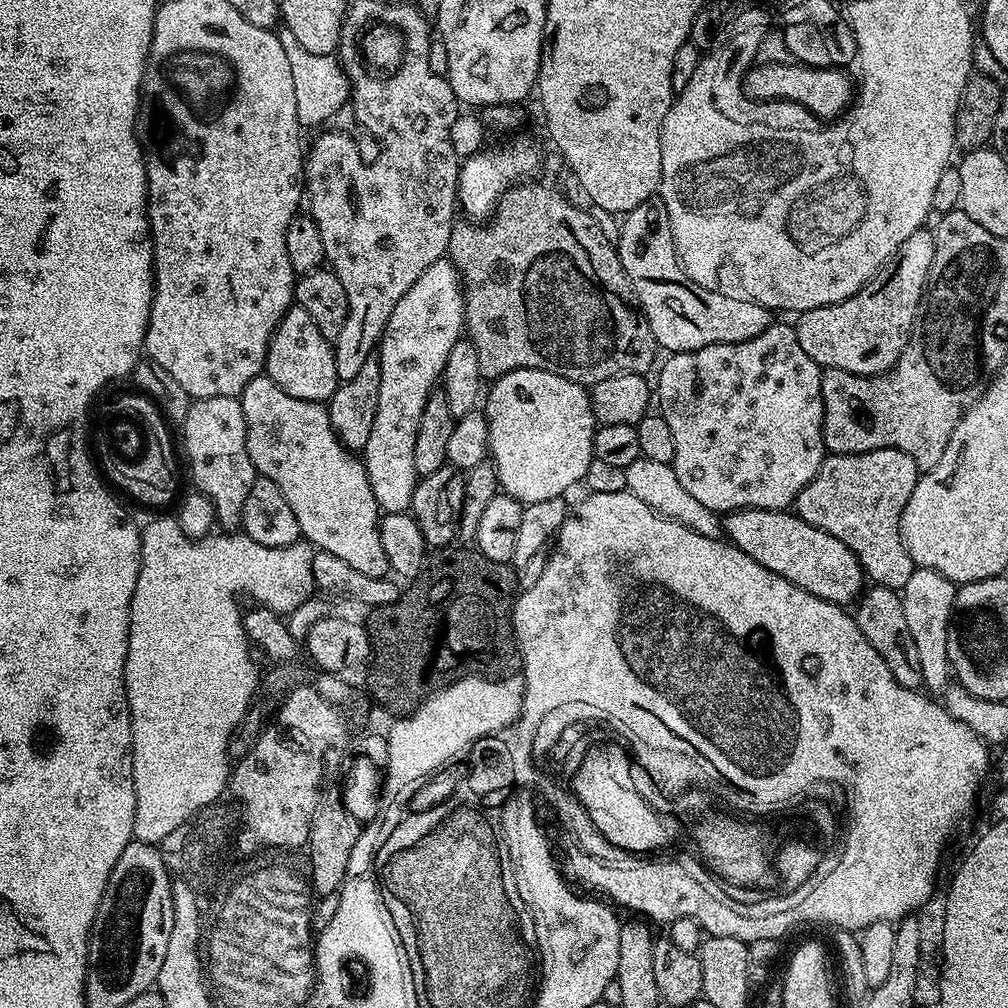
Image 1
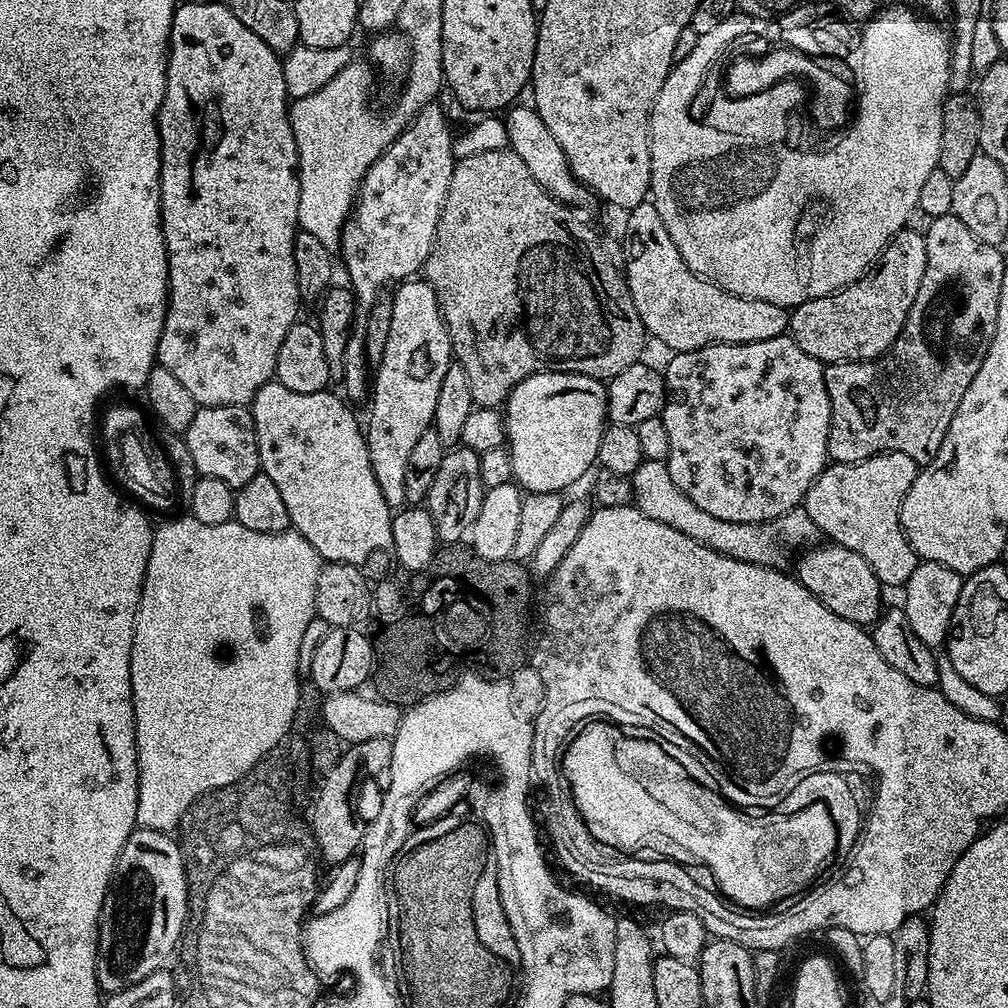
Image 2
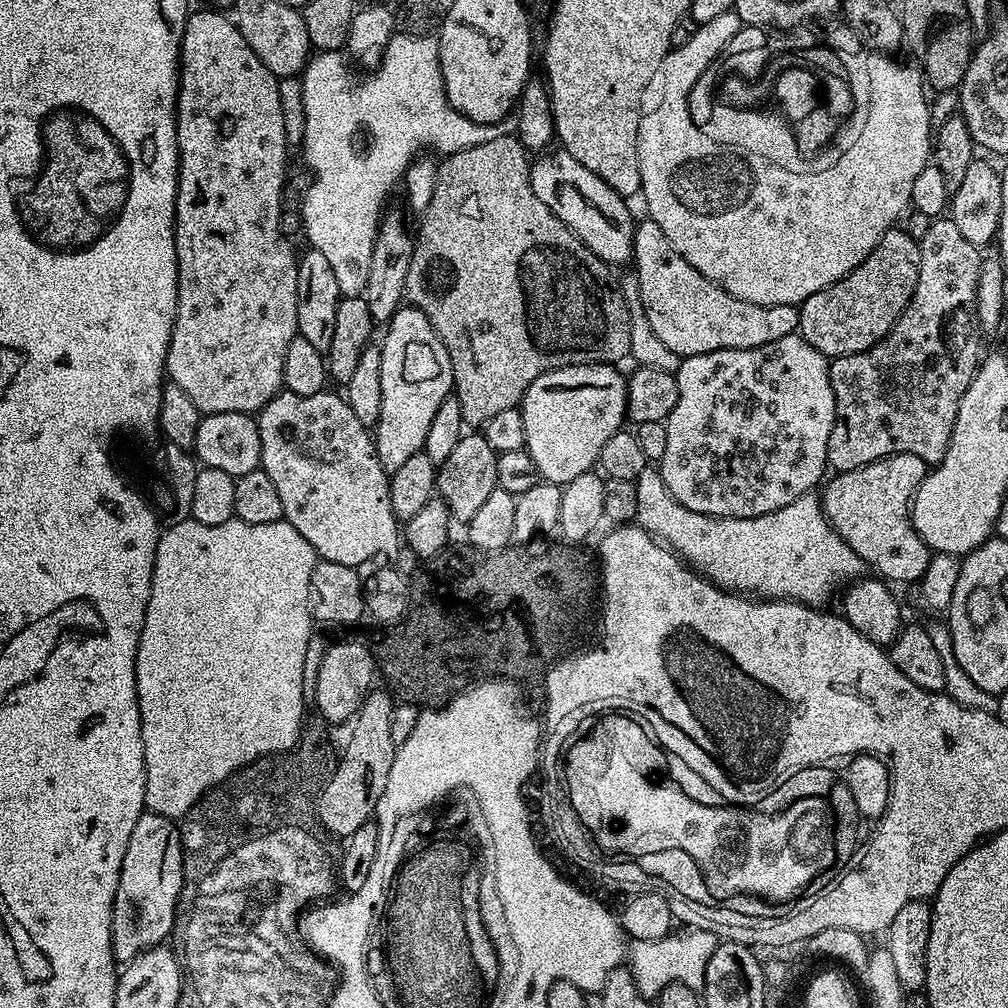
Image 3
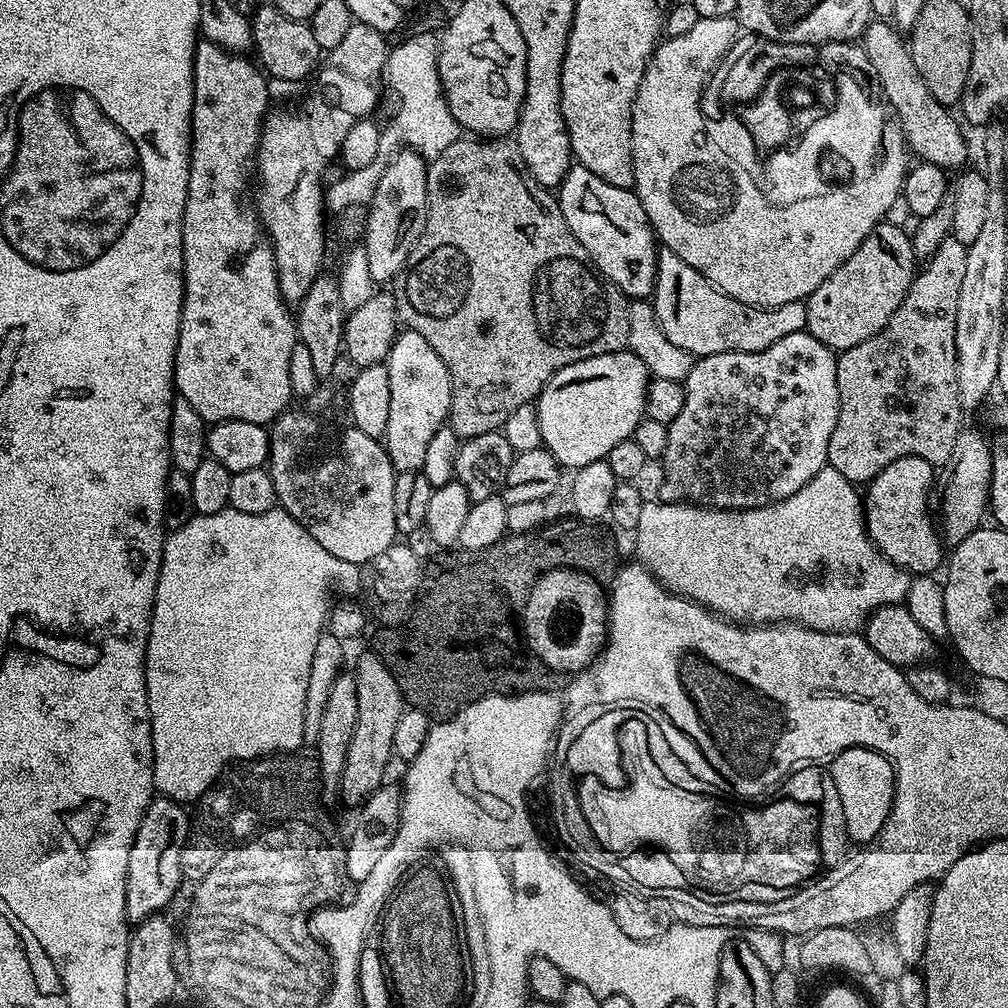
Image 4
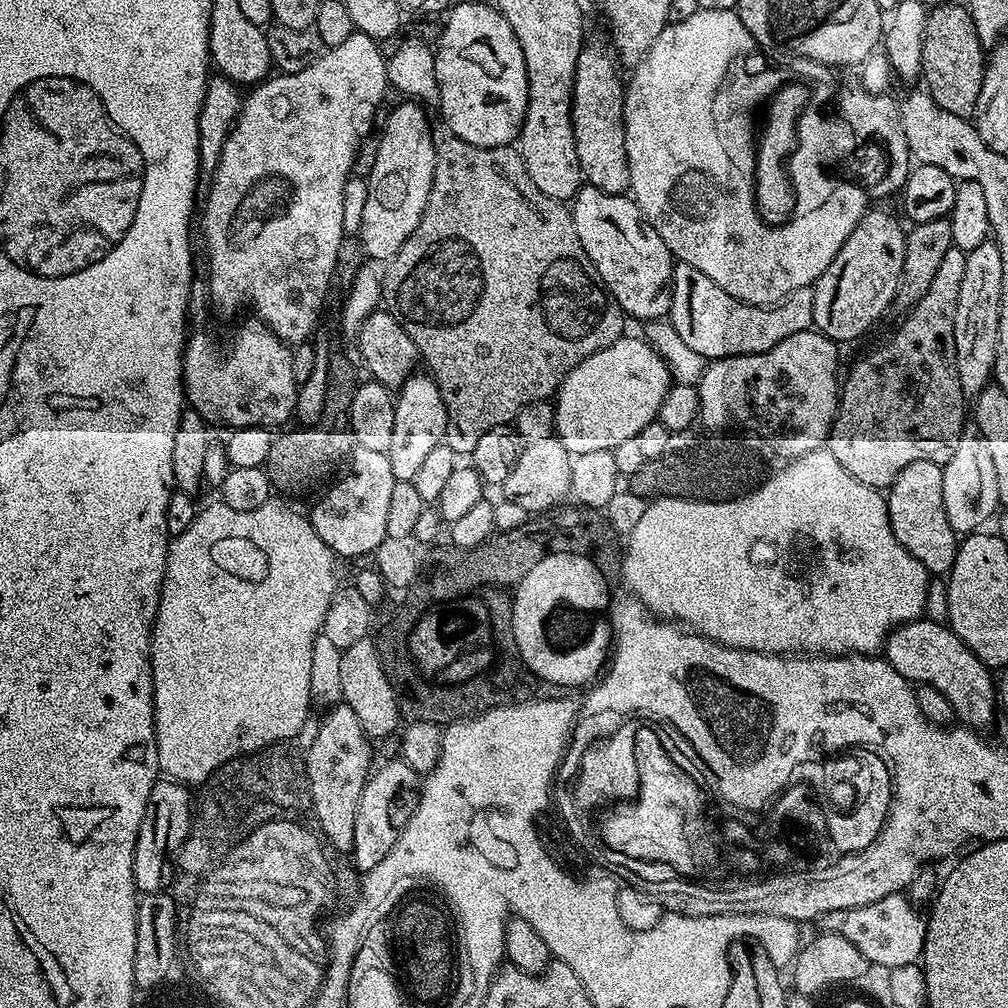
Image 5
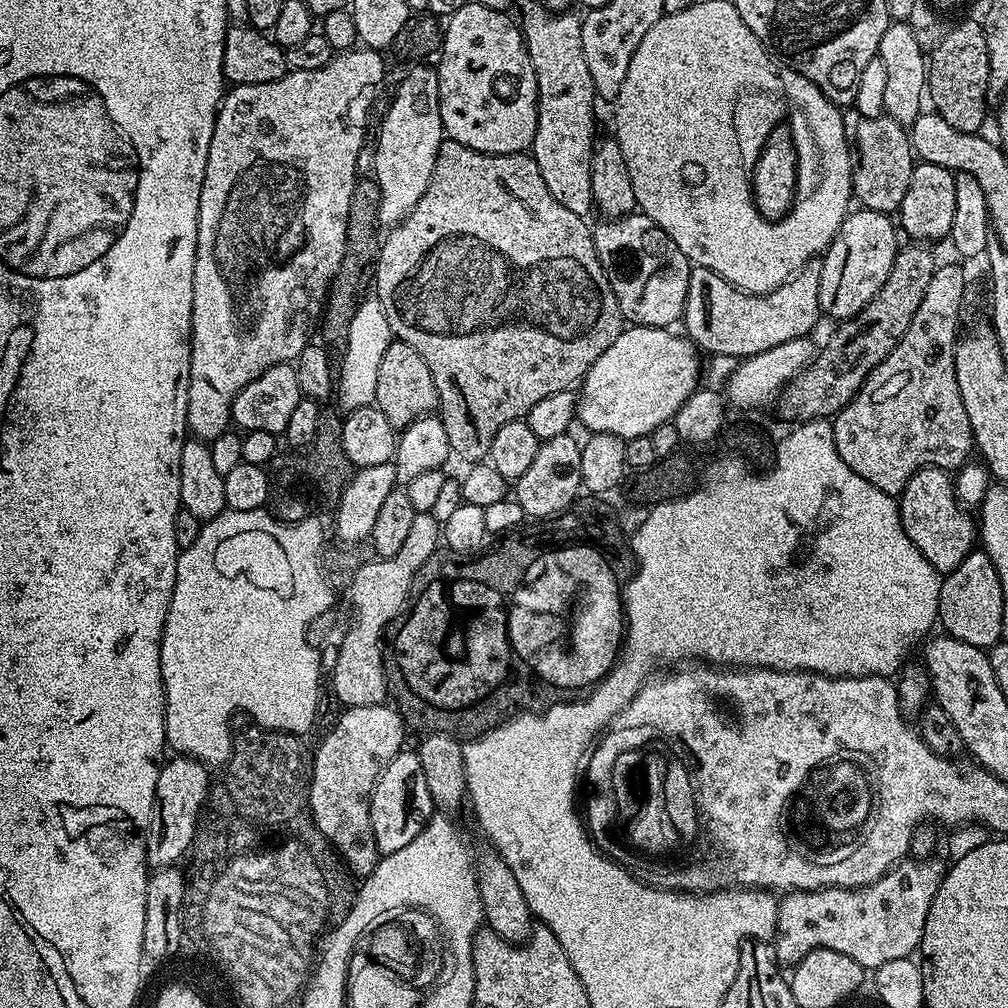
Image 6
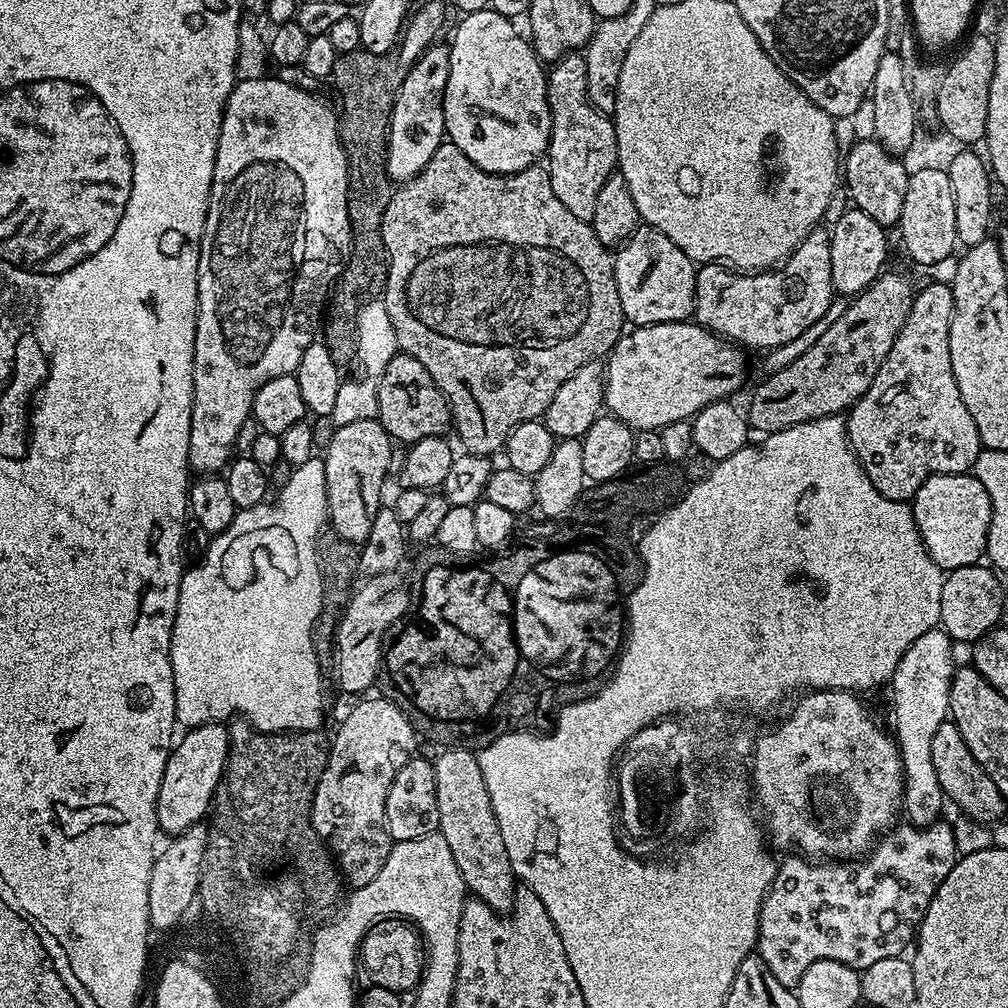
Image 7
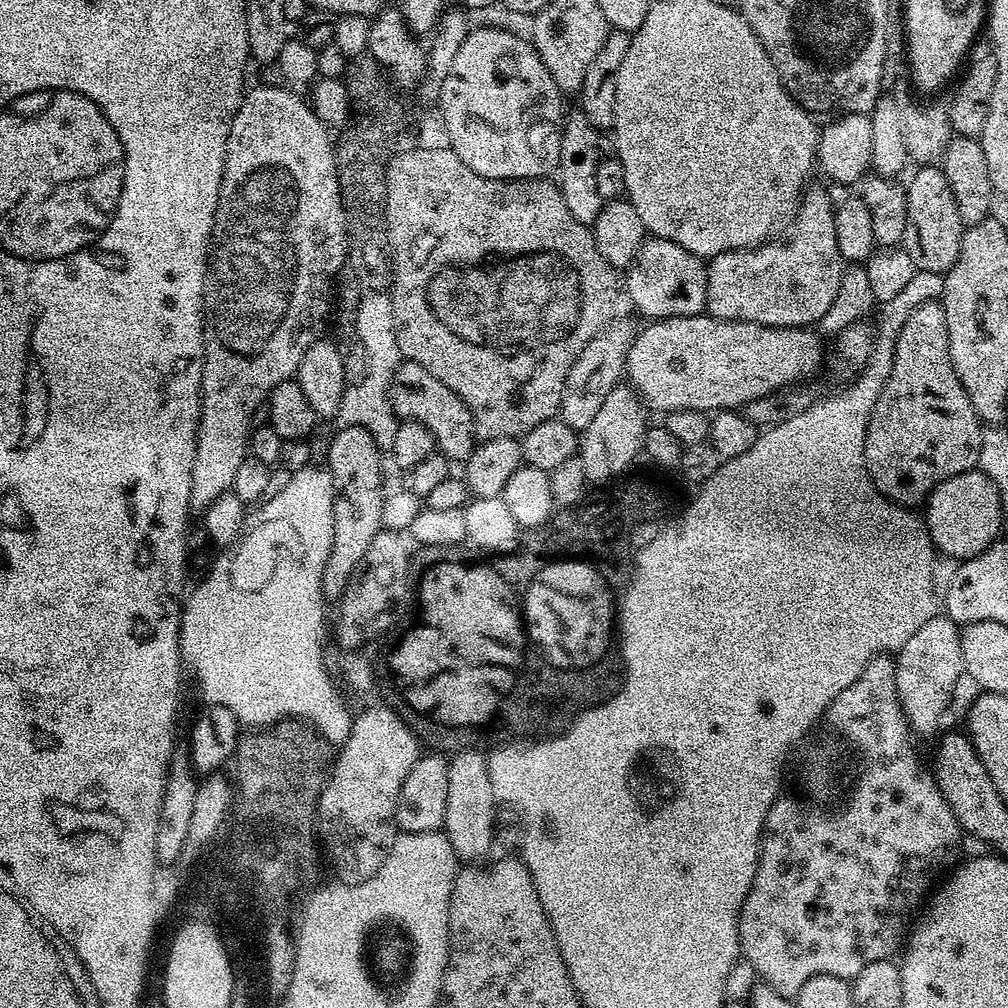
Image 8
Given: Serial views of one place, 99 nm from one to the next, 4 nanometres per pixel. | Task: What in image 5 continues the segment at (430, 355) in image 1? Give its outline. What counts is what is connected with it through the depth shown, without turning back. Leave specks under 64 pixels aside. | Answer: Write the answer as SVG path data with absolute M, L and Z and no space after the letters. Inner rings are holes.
M414 374L409 378L399 388L394 400L396 406L394 430L387 453L390 458L390 470L394 470L396 480L412 481L414 474L418 474L418 469L423 466L427 456L434 451L436 446L444 443L448 415L446 406L442 402L442 394L431 375L420 375Z

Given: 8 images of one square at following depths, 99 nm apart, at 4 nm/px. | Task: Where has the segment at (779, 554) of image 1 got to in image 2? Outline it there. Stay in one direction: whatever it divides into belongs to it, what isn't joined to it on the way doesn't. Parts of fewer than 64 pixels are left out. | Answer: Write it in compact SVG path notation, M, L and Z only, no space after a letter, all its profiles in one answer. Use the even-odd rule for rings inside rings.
M817 543L803 553L805 556L797 562L794 569L796 579L802 586L806 586L806 590L810 590L810 594L814 594L814 598L818 598L818 602L822 602L822 606L834 610L838 618L846 618L846 622L854 622L861 626L875 624L882 615L882 585L874 570L870 570L870 562L866 562L862 554L854 554L854 550L846 550L846 546L823 543Z

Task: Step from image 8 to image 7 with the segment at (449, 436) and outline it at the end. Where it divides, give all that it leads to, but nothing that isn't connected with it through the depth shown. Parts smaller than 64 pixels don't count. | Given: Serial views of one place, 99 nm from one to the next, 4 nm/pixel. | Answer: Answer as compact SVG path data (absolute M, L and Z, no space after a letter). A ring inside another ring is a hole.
M398 354L386 366L376 381L378 394L378 419L393 441L404 446L418 443L422 438L444 436L452 428L452 408L448 399L438 390L426 366L413 356Z

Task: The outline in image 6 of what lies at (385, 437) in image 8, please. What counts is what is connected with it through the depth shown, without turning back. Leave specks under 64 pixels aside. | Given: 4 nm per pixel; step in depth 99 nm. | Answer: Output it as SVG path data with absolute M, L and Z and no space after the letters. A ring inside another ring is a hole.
M365 298L360 301L354 318L350 318L350 338L346 342L346 350L338 364L338 385L335 387L335 399L340 399L345 413L359 408L370 408L375 405L378 390L378 366L382 366L382 354L392 345L394 337L386 322L386 314L380 301Z

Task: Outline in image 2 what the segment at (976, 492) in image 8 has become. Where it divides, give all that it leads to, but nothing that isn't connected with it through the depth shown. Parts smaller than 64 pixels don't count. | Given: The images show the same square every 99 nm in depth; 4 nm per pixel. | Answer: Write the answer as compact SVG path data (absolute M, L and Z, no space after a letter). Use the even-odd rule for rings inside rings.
M883 452L877 456L866 458L862 462L853 464L829 463L824 473L810 486L810 490L804 496L802 505L816 527L817 533L824 532L829 541L834 544L846 546L846 550L854 550L854 554L862 554L866 562L870 562L870 570L879 578L881 585L899 589L904 586L913 574L918 563L916 551L910 546L910 542L904 533L904 527L900 525L900 511L902 502L914 482L918 465L914 458L906 458L901 452Z

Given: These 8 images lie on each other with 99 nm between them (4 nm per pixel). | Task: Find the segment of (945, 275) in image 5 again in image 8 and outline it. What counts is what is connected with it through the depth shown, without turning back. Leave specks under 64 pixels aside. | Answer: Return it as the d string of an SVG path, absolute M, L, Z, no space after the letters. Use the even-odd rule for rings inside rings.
M939 299L922 302L902 326L894 346L894 362L890 378L874 402L864 439L864 465L874 486L892 503L901 506L920 506L943 480L963 472L971 472L979 465L984 428L980 415L974 410L962 382L954 374L950 358L950 342L946 334L946 316Z

